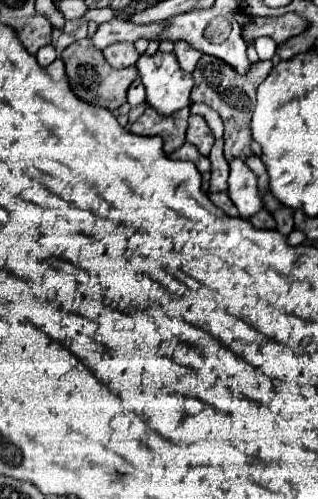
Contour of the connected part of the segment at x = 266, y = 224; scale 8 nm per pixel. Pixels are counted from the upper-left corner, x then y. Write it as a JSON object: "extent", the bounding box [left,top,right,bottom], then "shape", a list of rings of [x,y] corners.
{"extent":[250,209,276,229],"shape":[[[262,209],[262,211],[254,213],[250,217],[250,221],[252,221],[254,227],[260,227],[260,229],[274,229],[276,227],[276,221],[274,221],[274,217],[272,217],[272,213],[268,209]]]}

